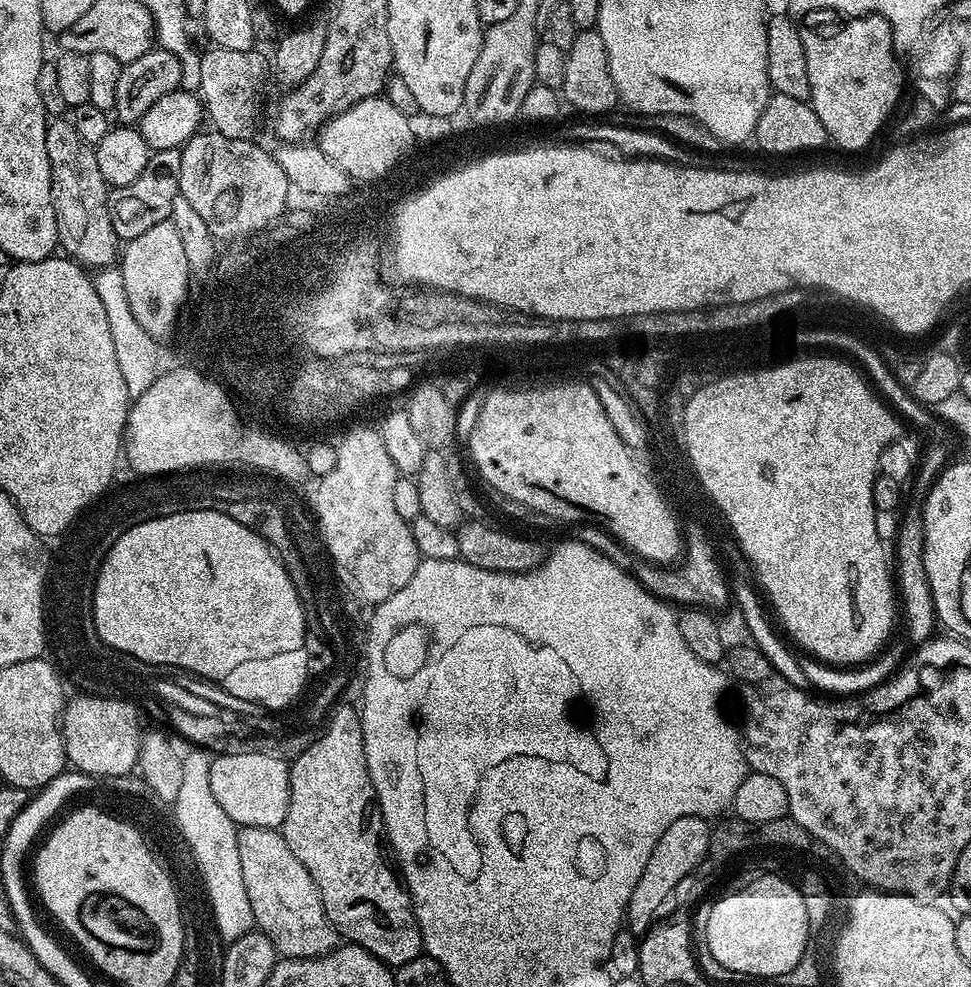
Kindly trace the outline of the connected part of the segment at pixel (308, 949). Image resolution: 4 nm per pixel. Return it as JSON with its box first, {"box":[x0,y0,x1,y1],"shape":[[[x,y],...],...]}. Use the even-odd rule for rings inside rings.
{"box":[238,826,338,960],"shape":[[[258,826],[241,827],[238,854],[255,927],[270,938],[281,957],[309,960],[326,956],[337,947],[338,932],[328,920],[314,878],[310,878],[306,866],[294,858],[294,850],[286,846],[283,831]]]}

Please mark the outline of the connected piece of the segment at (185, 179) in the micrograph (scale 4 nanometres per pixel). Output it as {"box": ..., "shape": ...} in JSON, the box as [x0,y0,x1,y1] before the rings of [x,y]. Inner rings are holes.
{"box":[180,130,290,238],"shape":[[[201,130],[184,145],[180,157],[180,195],[198,210],[202,222],[206,222],[213,233],[231,238],[244,238],[251,233],[266,227],[272,221],[280,219],[286,211],[290,185],[286,174],[278,166],[275,155],[271,151],[263,152],[258,145],[249,140],[226,138],[215,130]]]}

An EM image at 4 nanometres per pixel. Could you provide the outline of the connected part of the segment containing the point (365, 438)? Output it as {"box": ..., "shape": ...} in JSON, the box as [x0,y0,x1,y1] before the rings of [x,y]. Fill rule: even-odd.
{"box":[311,427,422,600],"shape":[[[375,427],[352,428],[335,447],[337,461],[334,468],[315,481],[311,515],[316,523],[323,525],[323,537],[334,554],[340,576],[352,589],[358,589],[359,594],[372,600],[379,600],[382,592],[398,594],[398,590],[402,590],[402,586],[414,578],[414,572],[410,572],[410,562],[421,562],[422,555],[415,544],[409,521],[404,520],[394,508],[393,491],[398,477],[394,462],[390,454],[386,454],[386,446],[382,446],[382,438]]]}

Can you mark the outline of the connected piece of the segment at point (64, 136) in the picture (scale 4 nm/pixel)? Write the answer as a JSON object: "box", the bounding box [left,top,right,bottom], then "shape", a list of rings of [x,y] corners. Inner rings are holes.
{"box":[46,118,118,269],"shape":[[[56,118],[46,130],[46,154],[50,158],[52,205],[59,247],[65,248],[69,252],[65,253],[85,269],[109,267],[118,256],[118,237],[110,222],[110,185],[102,178],[102,170],[98,170],[95,147],[78,138],[78,133],[74,131],[74,126],[70,126],[67,118]]]}

